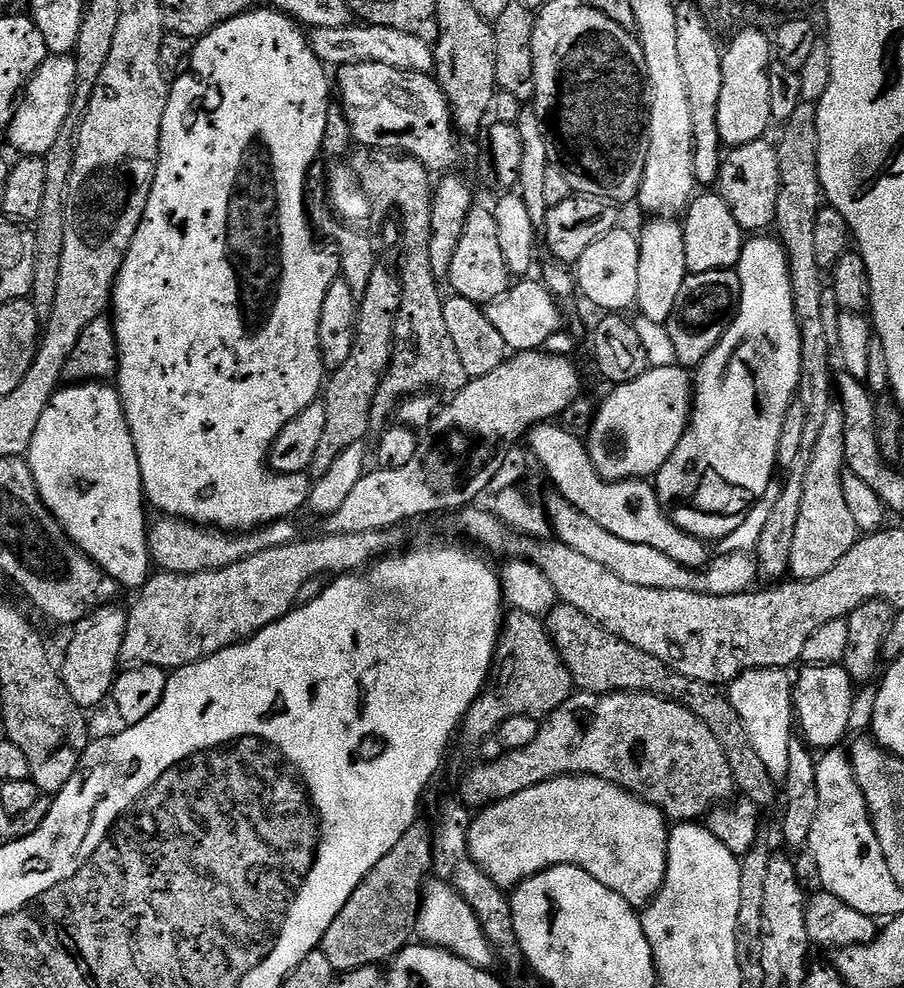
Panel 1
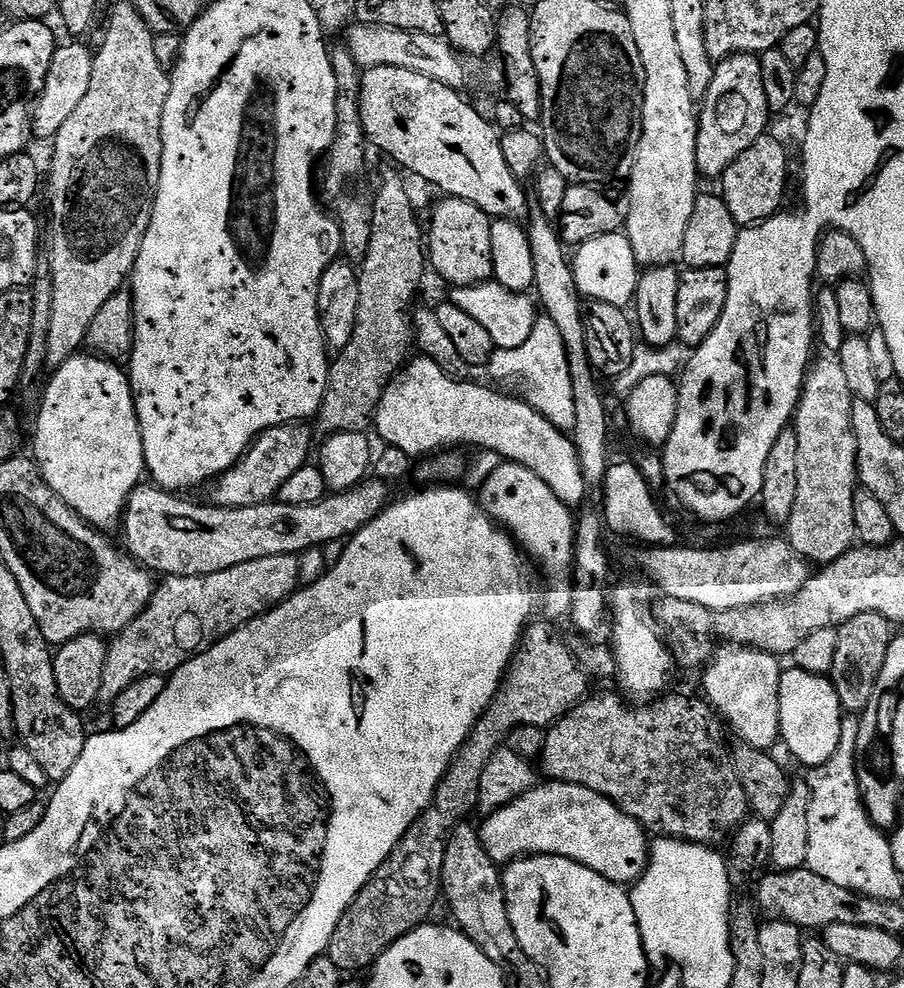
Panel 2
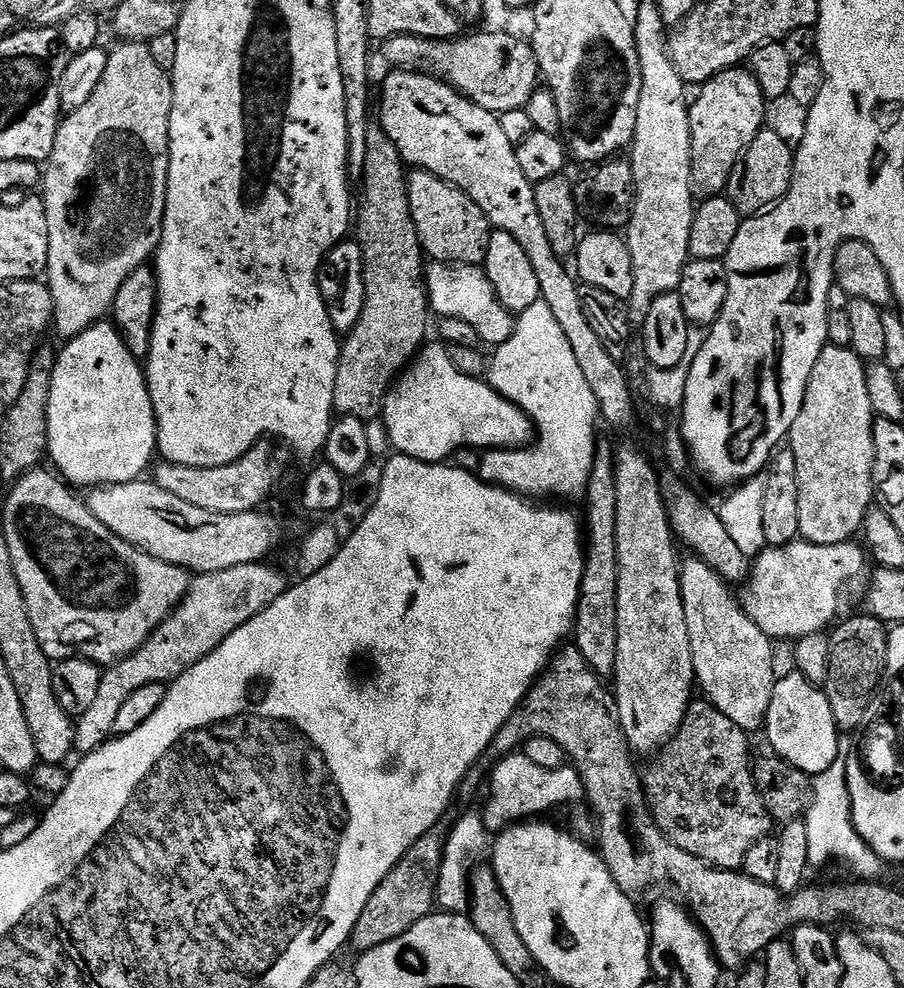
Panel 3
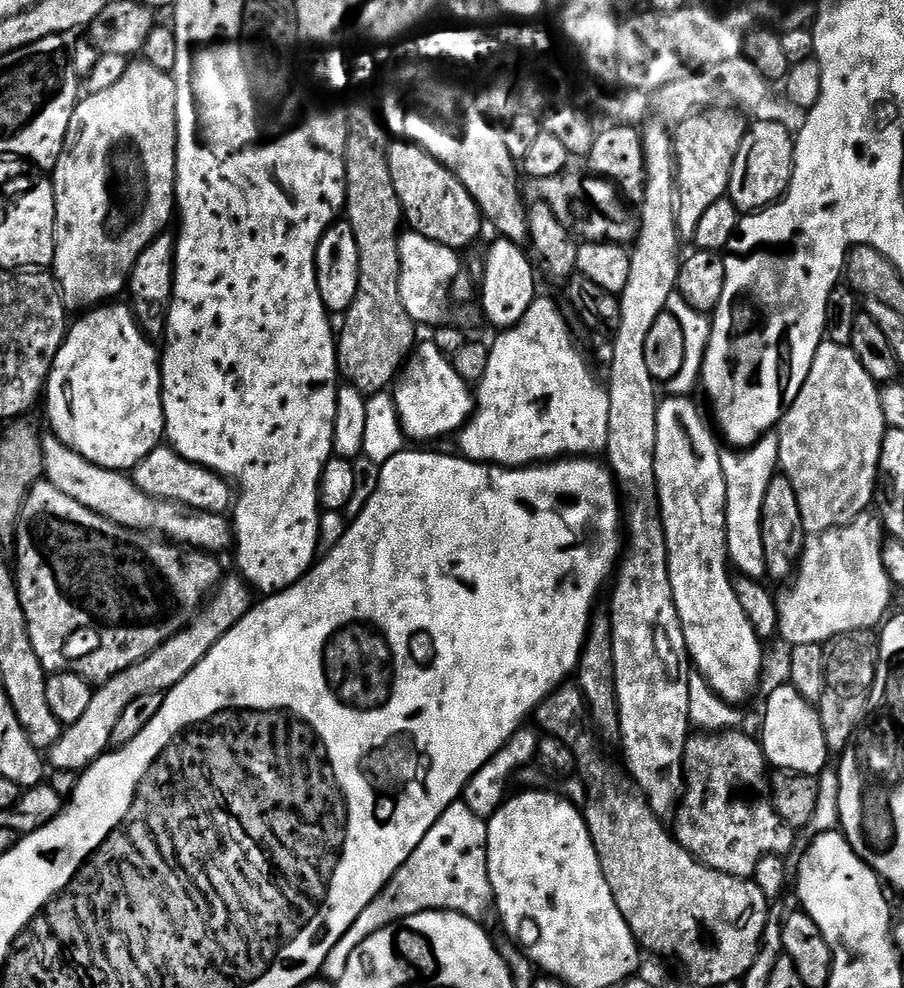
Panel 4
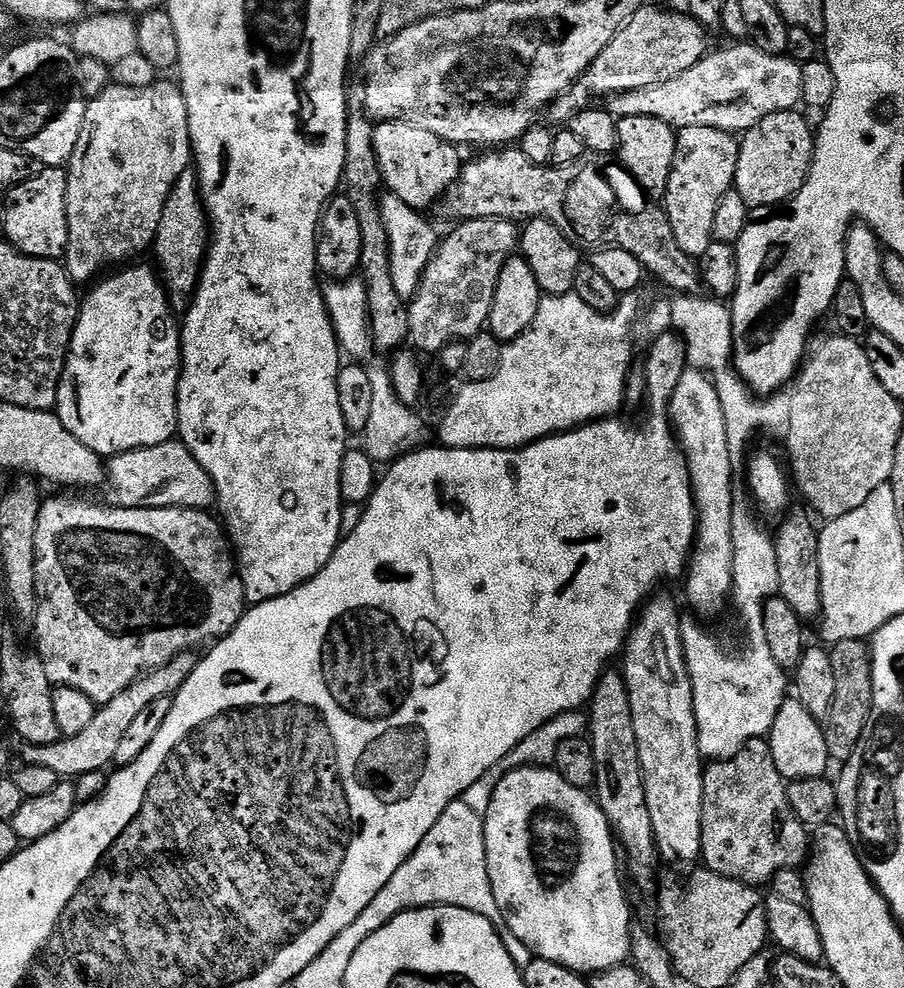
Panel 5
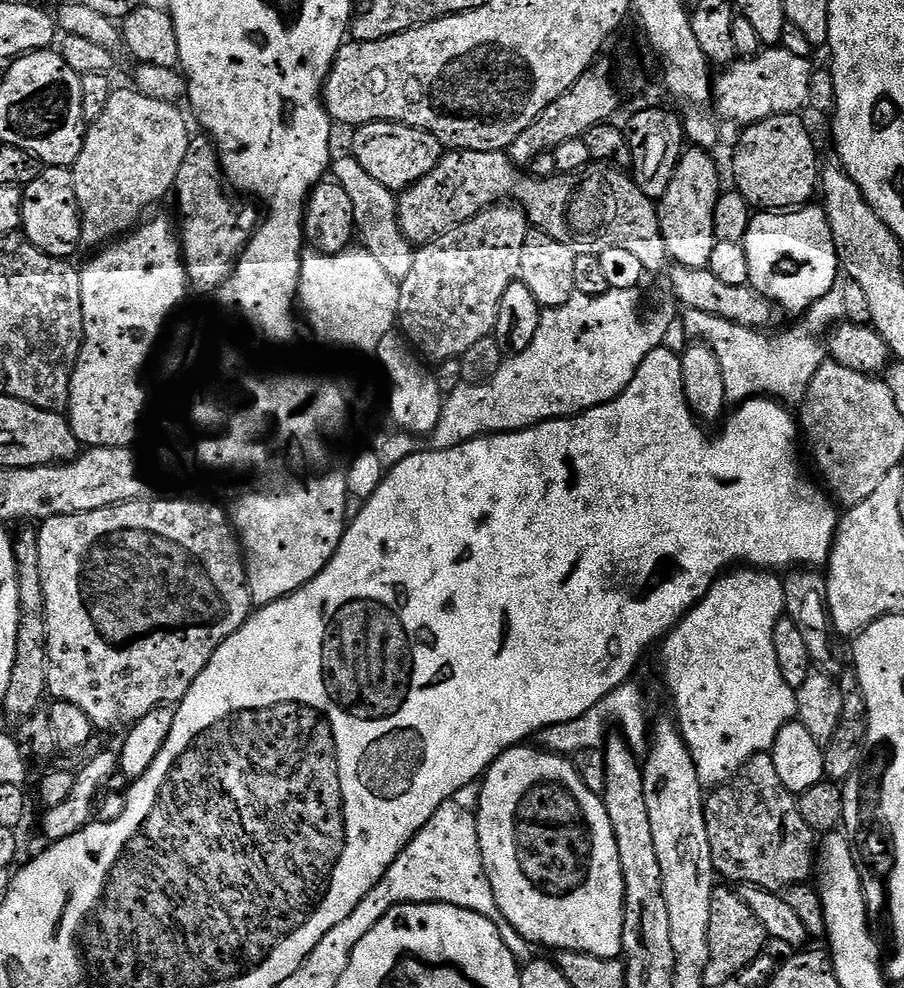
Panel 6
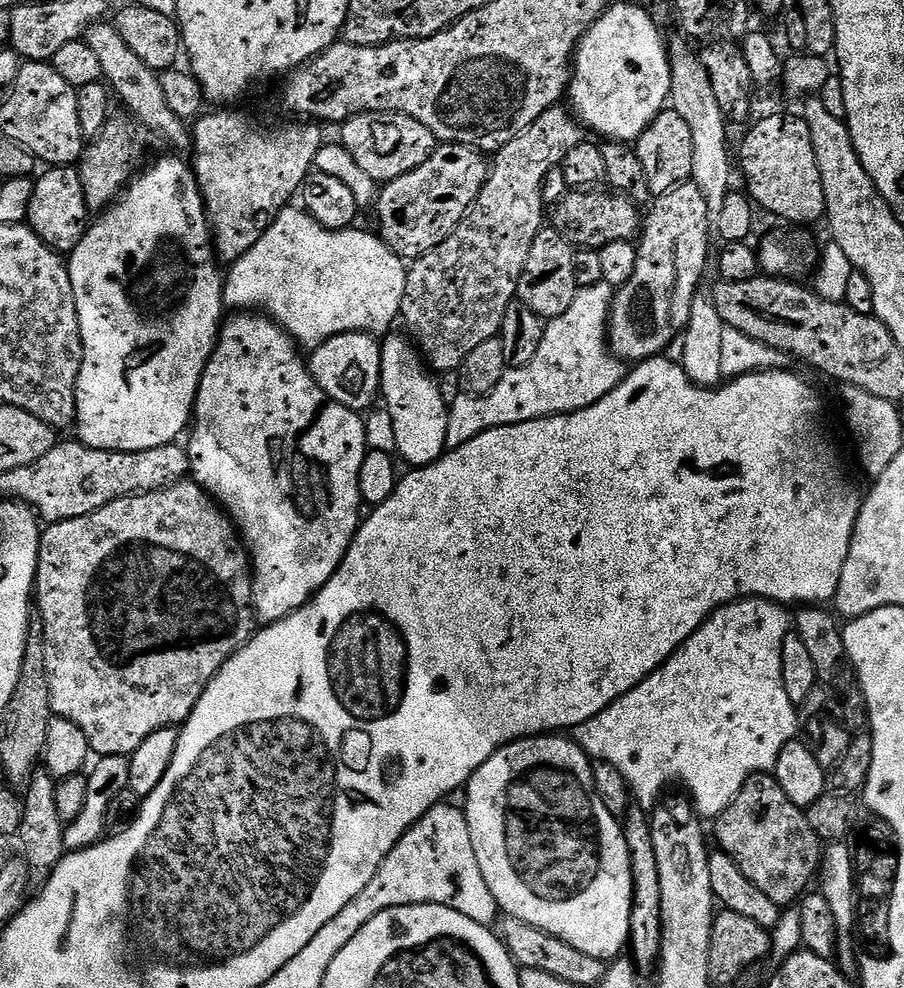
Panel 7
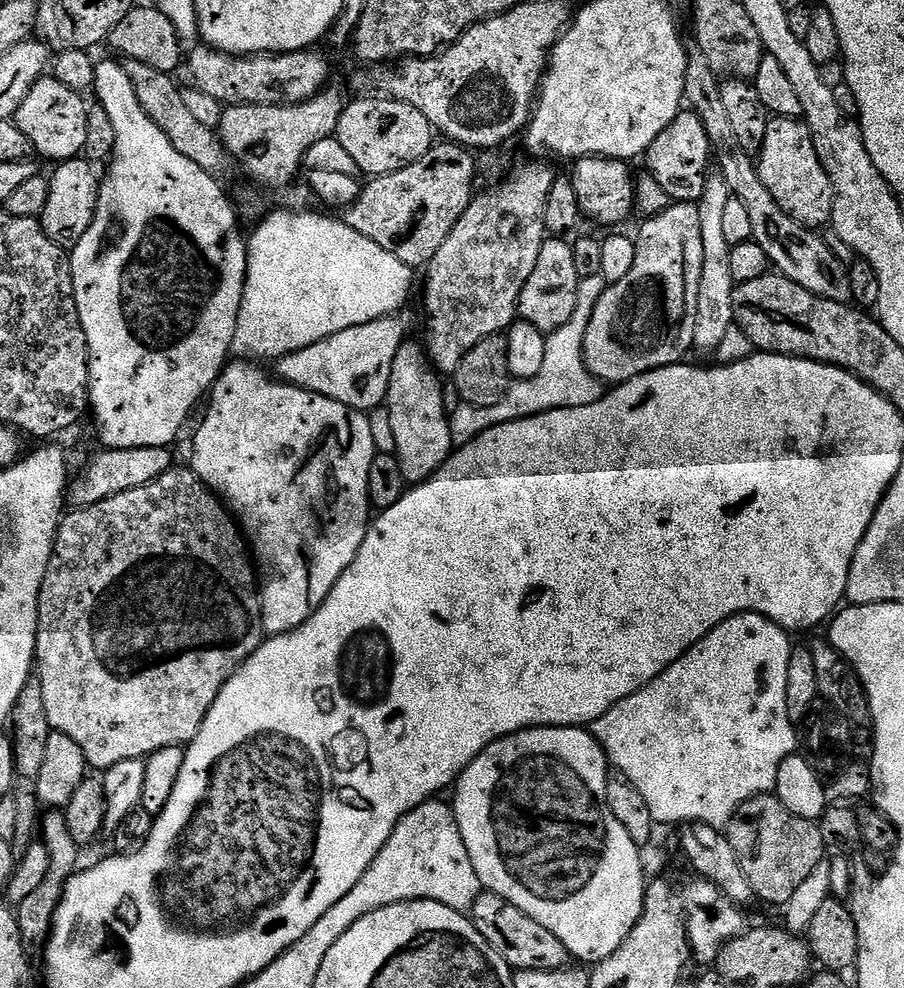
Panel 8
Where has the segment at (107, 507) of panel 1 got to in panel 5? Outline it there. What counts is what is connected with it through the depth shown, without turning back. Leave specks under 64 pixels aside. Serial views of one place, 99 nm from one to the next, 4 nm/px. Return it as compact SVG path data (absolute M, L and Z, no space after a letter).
M127 268L109 280L101 279L85 300L83 297L76 326L72 329L72 342L68 345L62 377L64 423L82 443L94 445L95 451L104 458L135 448L158 446L174 436L174 420L164 413L159 384L160 380L171 378L172 363L175 360L177 363L182 356L177 340L178 320L172 317L174 312L170 307L170 297L161 277L148 268Z

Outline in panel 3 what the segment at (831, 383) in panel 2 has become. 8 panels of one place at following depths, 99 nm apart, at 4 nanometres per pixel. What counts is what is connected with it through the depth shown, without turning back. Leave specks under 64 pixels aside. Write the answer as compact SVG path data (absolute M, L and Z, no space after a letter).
M828 344L816 353L816 361L810 370L810 382L806 386L806 398L794 426L788 431L787 447L794 454L798 466L798 514L796 527L803 539L818 546L846 544L861 531L869 508L874 504L872 462L874 442L872 426L874 413L870 406L870 394L866 391L865 361L851 347L839 348Z

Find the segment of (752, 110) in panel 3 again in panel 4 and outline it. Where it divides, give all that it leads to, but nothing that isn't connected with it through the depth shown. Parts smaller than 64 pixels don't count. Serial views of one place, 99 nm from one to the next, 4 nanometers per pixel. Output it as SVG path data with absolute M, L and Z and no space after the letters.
M714 108L675 125L672 150L676 157L676 190L681 213L705 212L714 202L729 195L732 167L750 127L743 118L739 111Z

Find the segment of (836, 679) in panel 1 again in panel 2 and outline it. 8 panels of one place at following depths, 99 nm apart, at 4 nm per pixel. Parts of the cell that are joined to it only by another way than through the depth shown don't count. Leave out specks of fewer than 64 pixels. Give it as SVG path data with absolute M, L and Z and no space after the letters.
M795 666L785 667L780 673L780 685L778 686L778 718L780 719L780 740L782 744L785 744L788 747L788 752L797 760L800 764L805 764L805 769L811 770L822 766L826 762L830 762L830 758L834 754L834 750L838 750L838 742L842 738L842 722L846 711L839 702L838 690L835 689L835 686L832 684L831 679L828 676L819 676L818 674L810 674L806 670L797 668Z

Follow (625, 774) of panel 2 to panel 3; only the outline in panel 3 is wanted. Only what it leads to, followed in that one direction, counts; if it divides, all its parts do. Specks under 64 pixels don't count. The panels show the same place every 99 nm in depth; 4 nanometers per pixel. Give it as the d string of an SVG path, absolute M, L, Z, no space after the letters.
M699 699L691 701L680 729L652 761L657 760L645 771L643 769L644 794L654 822L662 834L666 834L666 838L678 846L678 850L694 854L694 858L705 860L713 868L740 870L743 869L750 848L773 831L771 828L774 827L774 821L768 815L754 782L754 755L748 745L749 733L734 726L734 722L730 722L730 718L709 704L707 699Z

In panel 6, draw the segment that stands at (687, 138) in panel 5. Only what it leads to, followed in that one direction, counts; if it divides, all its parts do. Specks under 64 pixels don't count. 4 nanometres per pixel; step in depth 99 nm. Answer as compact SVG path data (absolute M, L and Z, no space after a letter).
M695 146L689 147L680 156L678 166L674 170L674 178L670 178L670 186L666 194L658 202L660 210L660 229L666 242L669 257L677 265L685 268L705 267L709 245L699 244L692 240L692 220L710 226L714 222L714 206L722 191L720 172L716 169L716 160L711 151Z

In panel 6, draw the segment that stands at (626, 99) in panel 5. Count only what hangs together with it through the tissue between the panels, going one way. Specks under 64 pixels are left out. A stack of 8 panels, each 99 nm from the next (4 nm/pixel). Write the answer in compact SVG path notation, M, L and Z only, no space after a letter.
M774 46L771 48L763 49L760 53L757 53L754 57L745 57L737 59L735 63L732 65L727 65L720 73L715 77L713 81L713 107L715 115L721 120L728 120L730 122L736 122L740 124L739 126L747 126L750 124L756 124L758 121L765 120L768 117L772 117L774 115L795 115L800 111L804 110L807 107L807 102L809 98L809 90L810 90L810 78L812 77L812 73L814 71L814 65L811 62L798 55L794 54L790 50L784 49L784 46Z

